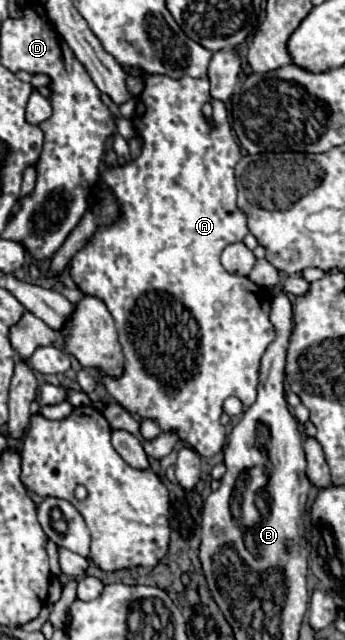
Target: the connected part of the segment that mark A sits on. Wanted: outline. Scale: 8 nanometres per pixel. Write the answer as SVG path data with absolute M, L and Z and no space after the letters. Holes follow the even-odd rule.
M151 75L145 81L145 89L137 99L137 109L133 115L133 127L137 131L137 135L143 141L143 151L135 161L129 161L127 165L121 167L111 167L107 171L103 171L103 181L111 187L111 191L115 193L117 201L121 203L121 219L109 227L99 227L97 233L89 239L87 247L83 247L73 259L71 259L71 277L77 283L77 287L85 293L85 295L93 295L99 297L107 309L111 311L115 325L117 325L117 333L119 333L119 343L123 345L123 353L125 353L125 373L119 379L111 379L105 373L101 373L105 387L109 389L111 395L115 395L115 399L135 417L139 419L155 419L161 427L161 431L177 431L181 441L185 441L191 449L195 449L201 457L211 457L217 451L221 451L223 443L225 443L225 429L219 423L221 417L221 407L223 401L229 395L235 395L241 399L243 405L251 405L255 401L255 389L257 389L257 371L259 371L259 361L261 355L265 353L267 345L275 339L275 329L269 321L269 305L271 305L271 295L267 289L257 287L251 279L247 277L237 277L231 275L223 269L223 265L219 263L219 255L221 251L235 241L243 241L243 237L249 233L247 229L247 219L245 215L239 211L239 207L235 205L235 197L237 197L237 187L235 187L235 173L233 167L237 165L237 161L241 159L241 149L237 137L233 137L229 121L227 121L227 109L221 101L211 99L209 95L209 83L207 79L171 79L167 75ZM211 101L213 105L213 117L207 119L201 111L201 107Z

